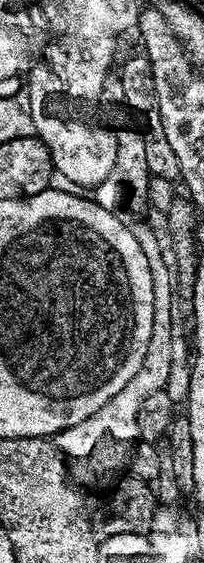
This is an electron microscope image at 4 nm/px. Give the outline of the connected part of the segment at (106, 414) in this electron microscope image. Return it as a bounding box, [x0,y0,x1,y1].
[54,220,176,482]

